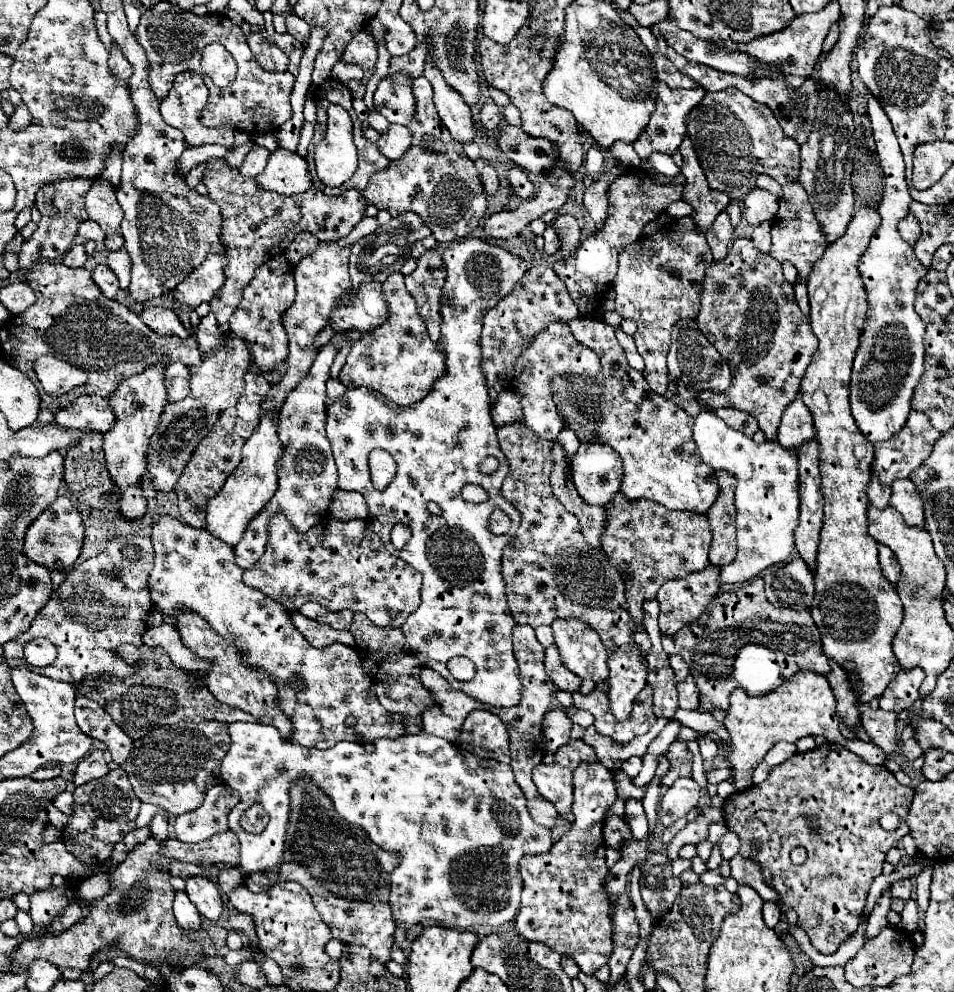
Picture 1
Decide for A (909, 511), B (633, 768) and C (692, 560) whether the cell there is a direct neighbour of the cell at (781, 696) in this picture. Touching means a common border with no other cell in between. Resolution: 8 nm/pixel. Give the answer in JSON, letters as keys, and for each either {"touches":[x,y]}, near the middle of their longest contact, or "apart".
{"A":"apart","B":"apart","C":"apart"}

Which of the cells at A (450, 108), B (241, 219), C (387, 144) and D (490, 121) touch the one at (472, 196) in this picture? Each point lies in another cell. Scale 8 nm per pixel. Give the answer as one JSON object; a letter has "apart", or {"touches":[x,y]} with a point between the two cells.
{"A":{"touches":[437,112]},"B":{"touches":[363,198]},"C":{"touches":[409,146]},"D":"apart"}

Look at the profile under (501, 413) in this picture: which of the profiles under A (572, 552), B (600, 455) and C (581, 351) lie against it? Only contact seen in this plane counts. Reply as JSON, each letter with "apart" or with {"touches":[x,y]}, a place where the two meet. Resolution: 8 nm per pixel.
{"A":{"touches":[509,423]},"B":"apart","C":{"touches":[519,402]}}

